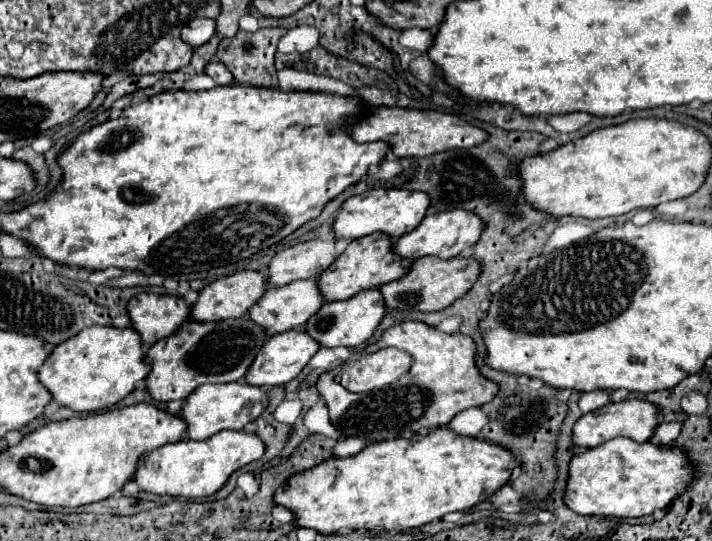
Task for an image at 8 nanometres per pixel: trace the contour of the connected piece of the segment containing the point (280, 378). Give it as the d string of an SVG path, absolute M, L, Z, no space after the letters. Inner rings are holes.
M288 330L288 332L280 332L276 336L272 336L268 342L264 342L264 346L260 348L258 356L254 358L254 362L250 364L248 372L244 374L244 378L240 382L246 382L250 386L280 386L286 384L290 380L294 380L302 368L306 366L306 362L318 352L316 344L312 344L312 340L308 340L308 336L304 336L304 332L300 330Z

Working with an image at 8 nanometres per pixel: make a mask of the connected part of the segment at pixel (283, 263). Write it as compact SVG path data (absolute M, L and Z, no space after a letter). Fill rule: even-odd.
M328 238L328 240L300 242L300 244L294 244L290 248L280 250L268 264L268 274L266 274L268 288L284 286L284 284L290 284L294 280L316 280L320 276L320 272L324 272L336 260L338 252L336 252L334 244L336 244L336 240Z

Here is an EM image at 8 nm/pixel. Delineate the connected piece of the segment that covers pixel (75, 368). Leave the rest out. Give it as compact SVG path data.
M90 326L78 336L54 346L38 368L38 382L50 392L52 400L76 412L96 412L120 402L148 374L140 336L132 328Z

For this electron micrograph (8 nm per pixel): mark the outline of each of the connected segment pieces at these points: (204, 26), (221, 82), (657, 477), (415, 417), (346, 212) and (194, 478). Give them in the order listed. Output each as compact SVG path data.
M194 18L188 26L182 28L182 40L192 48L202 46L214 34L214 20L212 18Z
M210 62L204 72L218 84L218 86L228 86L234 82L234 76L228 72L228 68L222 62Z
M608 440L596 448L574 454L568 464L564 504L576 514L604 518L638 518L666 508L684 484L688 468L672 448L660 448L652 442L636 444L634 440Z
M402 322L402 324L396 324L388 330L384 330L380 340L370 344L366 348L366 352L374 352L376 346L380 346L380 348L394 346L394 348L408 352L412 356L412 368L398 382L384 386L378 392L368 392L368 394L344 392L344 388L340 388L340 384L332 382L332 372L320 374L320 378L316 382L316 388L318 388L320 396L324 398L328 410L330 410L330 422L342 436L356 436L356 438L362 438L362 440L368 440L368 442L380 442L380 440L390 440L392 430L394 430L394 436L418 434L422 430L440 428L440 426L448 424L458 412L462 412L466 408L482 406L488 400L492 400L492 396L496 396L496 384L486 380L484 376L480 376L480 372L474 364L476 346L474 346L474 340L470 336L444 334L444 332L438 332L432 326L422 324L422 322Z
M374 188L358 196L350 196L342 202L340 212L334 216L334 236L336 238L360 238L368 236L372 232L382 232L390 240L398 240L404 232L410 232L420 224L428 210L428 196L422 192L410 192L410 190L398 190L398 188Z
M224 430L204 442L178 440L142 454L136 472L132 474L132 482L136 482L142 492L152 492L158 496L202 498L218 492L234 470L250 464L252 460L258 460L262 454L264 444L260 444L256 434Z

